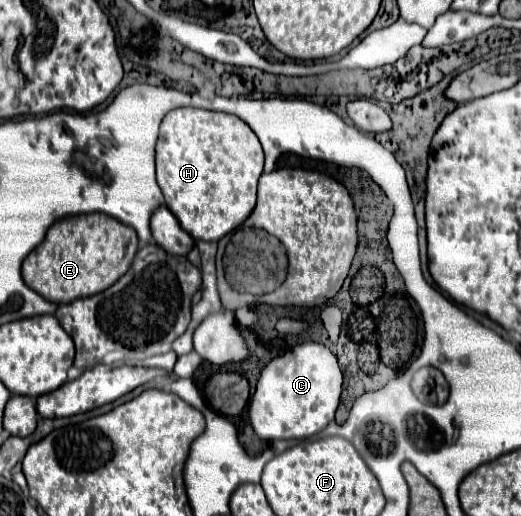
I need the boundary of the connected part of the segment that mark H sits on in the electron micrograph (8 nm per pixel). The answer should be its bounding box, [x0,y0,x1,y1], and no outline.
[157,107,263,241]

